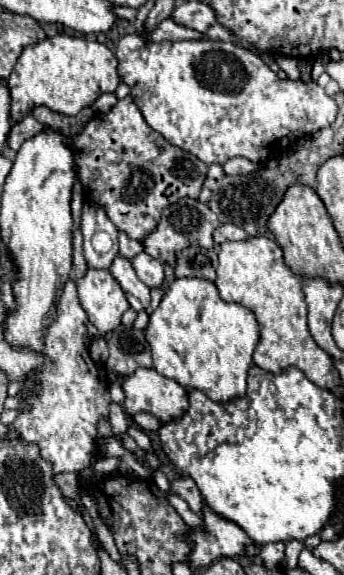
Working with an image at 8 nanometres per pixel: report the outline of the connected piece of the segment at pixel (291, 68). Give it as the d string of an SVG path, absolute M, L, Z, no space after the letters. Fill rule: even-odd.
M278 55L276 60L280 68L287 74L287 77L291 80L300 79L300 71L298 68L298 60L296 58L286 57ZM294 59L294 60L293 60Z

